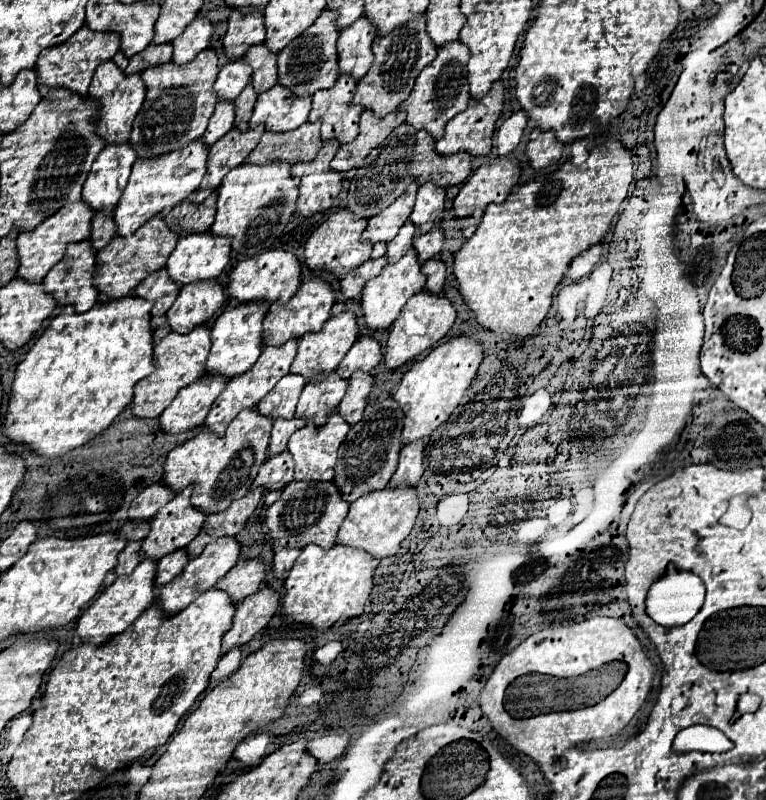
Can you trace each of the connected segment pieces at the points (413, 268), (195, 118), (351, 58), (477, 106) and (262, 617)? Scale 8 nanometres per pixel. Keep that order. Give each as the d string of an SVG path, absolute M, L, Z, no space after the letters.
M411 248L399 262L389 262L379 276L371 278L363 292L361 292L361 302L363 302L363 316L365 316L365 322L369 328L373 330L385 330L389 328L395 318L399 316L401 308L407 304L407 300L417 294L419 290L425 288L425 274L421 272L421 264L419 264L419 258L417 258L417 250Z
M213 48L201 50L187 64L165 62L141 72L141 78L147 86L147 96L131 130L131 144L135 146L139 158L153 158L169 150L177 150L203 136L217 104L217 94L213 94L217 74L219 60Z
M361 16L353 26L341 30L337 40L337 54L339 54L339 70L353 74L357 80L363 78L373 62L371 42L375 38L375 28L369 18Z
M501 80L493 82L491 90L479 100L469 100L467 108L463 112L459 112L451 122L449 126L445 126L445 136L435 144L437 152L445 152L445 154L453 154L457 150L467 150L471 156L483 156L483 154L489 154L491 152L491 146L493 146L493 132L495 132L495 126L497 126L497 120L499 120L499 114L503 110L503 98L505 98L505 84Z
M263 586L249 598L237 604L237 614L233 618L231 630L223 636L223 654L233 648L247 644L257 632L261 632L279 606L279 592Z

